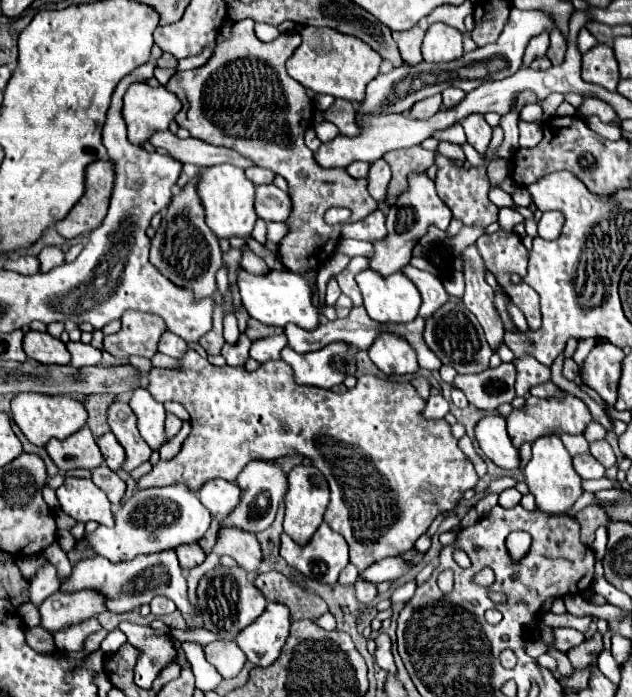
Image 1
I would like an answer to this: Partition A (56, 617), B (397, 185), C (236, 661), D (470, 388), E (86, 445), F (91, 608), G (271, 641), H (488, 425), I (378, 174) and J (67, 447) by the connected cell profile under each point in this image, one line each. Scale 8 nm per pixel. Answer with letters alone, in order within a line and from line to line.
A F
B
C
D
E J
G
H
I

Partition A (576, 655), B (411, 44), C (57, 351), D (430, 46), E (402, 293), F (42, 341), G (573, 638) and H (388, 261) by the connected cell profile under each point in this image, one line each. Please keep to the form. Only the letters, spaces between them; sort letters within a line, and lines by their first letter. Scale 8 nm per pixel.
A
B
C F
D
E
G
H

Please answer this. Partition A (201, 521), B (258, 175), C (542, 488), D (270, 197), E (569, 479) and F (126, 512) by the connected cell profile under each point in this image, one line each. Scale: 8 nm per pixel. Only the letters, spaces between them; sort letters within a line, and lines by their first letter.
A F
B
C E
D

